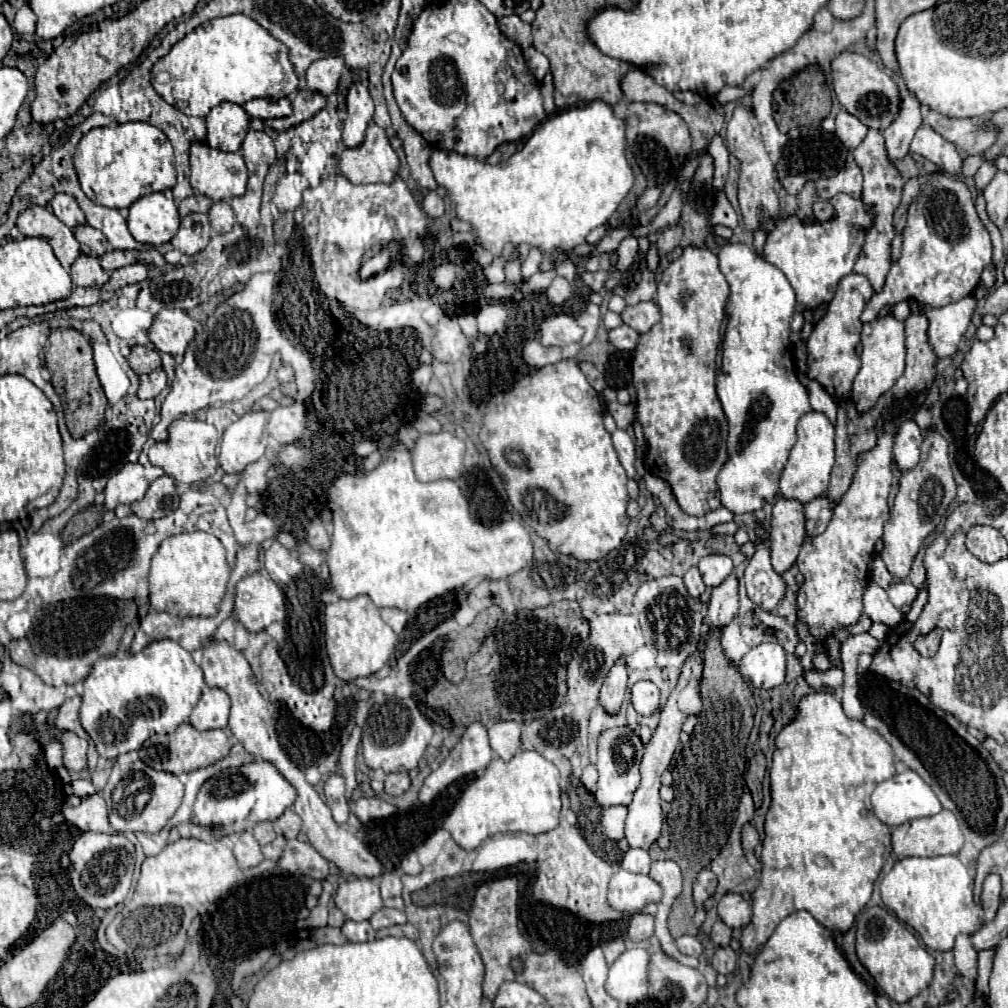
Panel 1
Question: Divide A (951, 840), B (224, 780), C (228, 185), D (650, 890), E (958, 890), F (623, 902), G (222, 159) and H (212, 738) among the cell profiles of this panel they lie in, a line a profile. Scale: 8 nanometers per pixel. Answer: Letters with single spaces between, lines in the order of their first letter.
A
B
C G
D F
E
H

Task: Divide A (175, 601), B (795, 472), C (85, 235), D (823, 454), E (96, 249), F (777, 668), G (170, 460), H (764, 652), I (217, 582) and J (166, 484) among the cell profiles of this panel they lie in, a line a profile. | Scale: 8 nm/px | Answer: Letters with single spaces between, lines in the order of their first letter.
A I
B D
C E
F H
G
J

